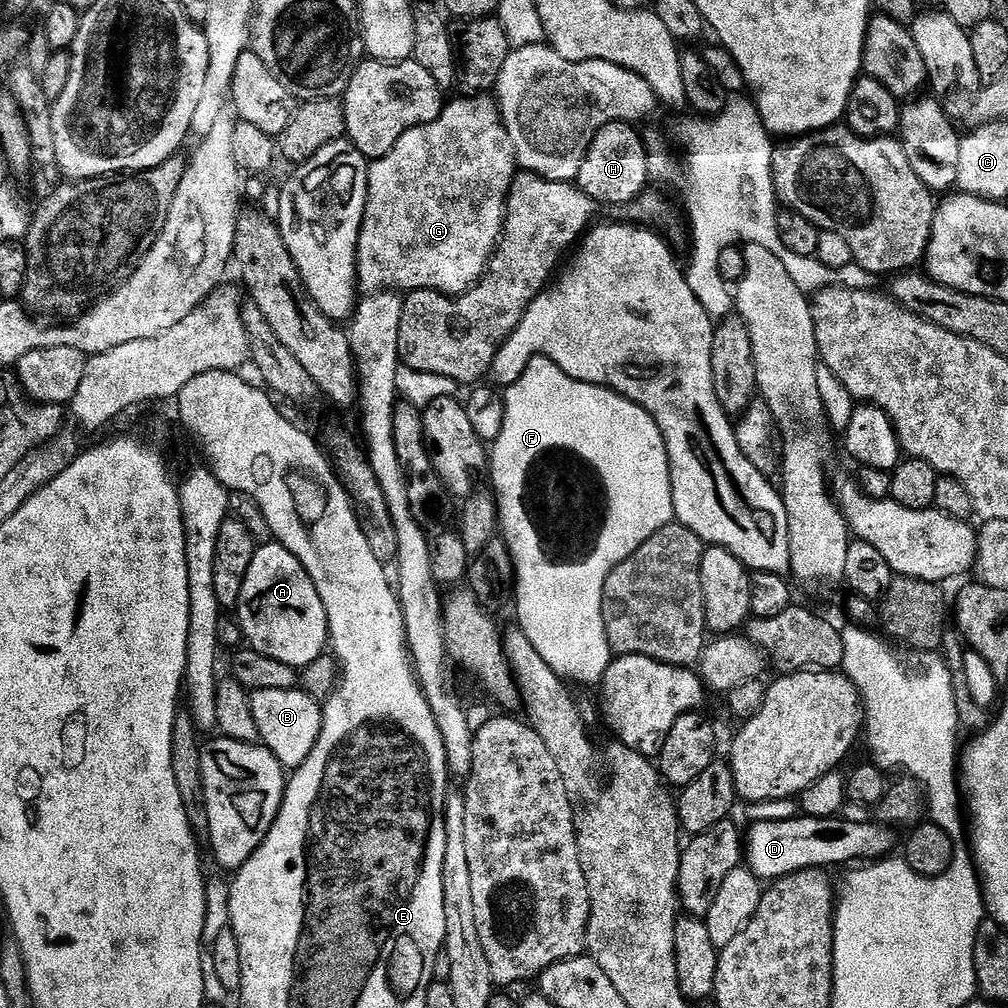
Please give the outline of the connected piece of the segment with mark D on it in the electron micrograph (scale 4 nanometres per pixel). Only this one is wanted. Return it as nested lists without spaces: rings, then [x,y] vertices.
[[[805,814],[797,820],[760,820],[746,832],[746,864],[752,867],[758,879],[775,882],[781,876],[792,876],[795,872],[805,872],[807,868],[828,870],[831,864],[848,864],[851,860],[872,862],[893,853],[897,833],[888,825],[872,820],[840,819]]]

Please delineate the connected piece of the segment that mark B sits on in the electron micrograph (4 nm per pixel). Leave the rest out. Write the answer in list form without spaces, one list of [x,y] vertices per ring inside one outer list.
[[[299,687],[290,690],[258,690],[251,693],[250,699],[263,747],[269,748],[286,770],[301,768],[320,741],[320,731],[324,726],[321,701],[315,700],[309,692]]]

